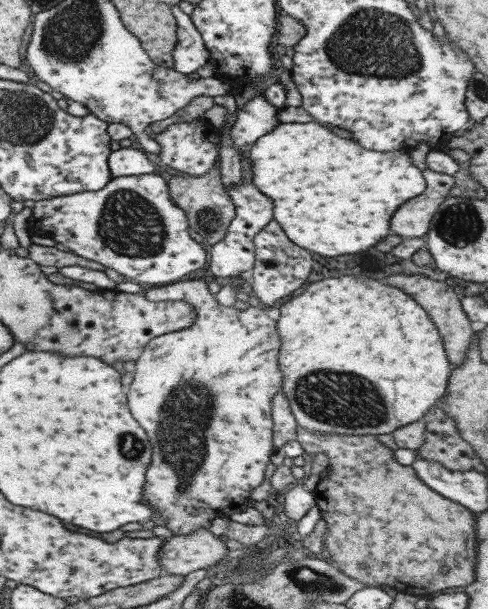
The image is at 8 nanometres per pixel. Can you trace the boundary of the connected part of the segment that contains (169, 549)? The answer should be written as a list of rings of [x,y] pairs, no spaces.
[[[196,529],[190,535],[165,538],[159,550],[159,563],[164,573],[185,576],[214,566],[228,551],[224,541],[207,529]]]

